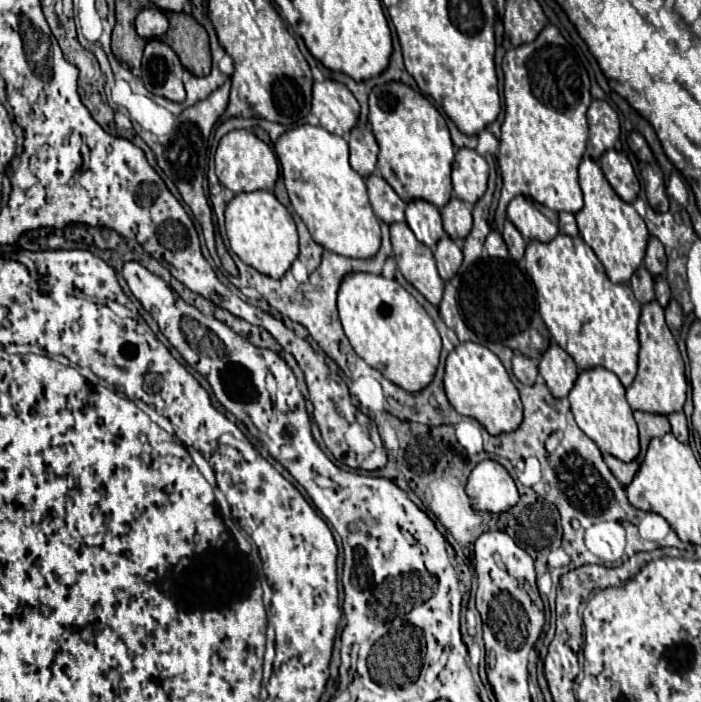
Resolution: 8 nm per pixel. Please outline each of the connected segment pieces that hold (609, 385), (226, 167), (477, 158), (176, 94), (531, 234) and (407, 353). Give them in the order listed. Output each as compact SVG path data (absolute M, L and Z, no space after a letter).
M604 367L580 371L568 399L570 399L572 413L578 427L598 445L600 451L610 453L624 463L630 463L632 459L636 459L636 455L640 453L638 427L632 417L632 409L626 401L626 389L622 387L620 379L612 371Z
M230 131L228 135L224 135L218 143L216 149L216 175L220 179L220 183L234 191L234 193L250 193L250 191L274 191L274 185L278 181L280 175L280 167L278 167L278 157L276 153L264 143L260 141L252 131Z
M458 149L452 163L452 183L458 199L466 203L476 203L488 183L488 163L474 149Z
M148 41L142 57L142 83L160 97L182 103L186 99L182 85L182 65L178 55L162 41Z
M522 195L514 197L508 203L508 219L522 233L522 237L526 241L540 239L540 243L548 243L548 239L554 239L560 233L558 231L558 213L554 213Z
M350 273L338 291L338 311L354 351L388 381L418 395L432 383L440 363L442 341L424 307L394 279L370 273Z

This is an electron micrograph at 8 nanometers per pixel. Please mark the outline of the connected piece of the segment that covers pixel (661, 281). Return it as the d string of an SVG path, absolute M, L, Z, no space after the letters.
M656 277L654 281L656 281L656 301L666 309L668 301L670 301L670 287L664 277Z

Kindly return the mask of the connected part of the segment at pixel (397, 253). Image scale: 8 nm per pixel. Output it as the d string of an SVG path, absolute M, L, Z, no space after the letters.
M392 223L390 237L394 261L398 263L404 279L414 289L418 289L432 305L438 305L442 301L444 281L438 275L432 251L412 235L406 223Z

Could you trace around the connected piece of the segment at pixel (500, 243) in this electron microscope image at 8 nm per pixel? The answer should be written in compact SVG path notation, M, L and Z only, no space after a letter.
M490 231L490 235L486 237L486 251L490 257L508 257L508 247L498 231Z

